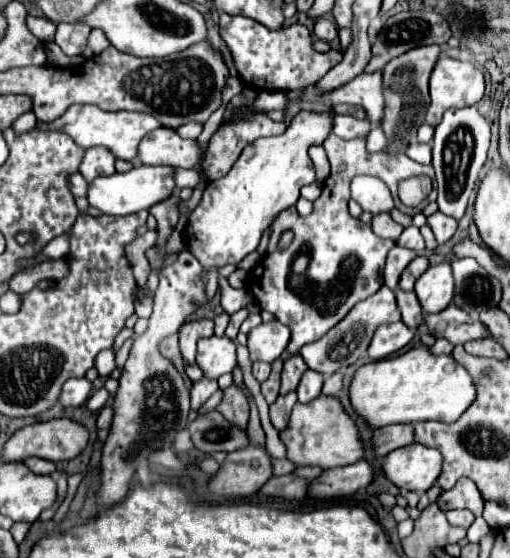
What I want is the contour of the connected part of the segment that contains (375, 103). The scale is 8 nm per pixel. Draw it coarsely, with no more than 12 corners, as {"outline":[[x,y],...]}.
{"outline":[[361,73],[321,95],[309,85],[303,101],[361,105],[371,125],[383,119],[383,75]]}

